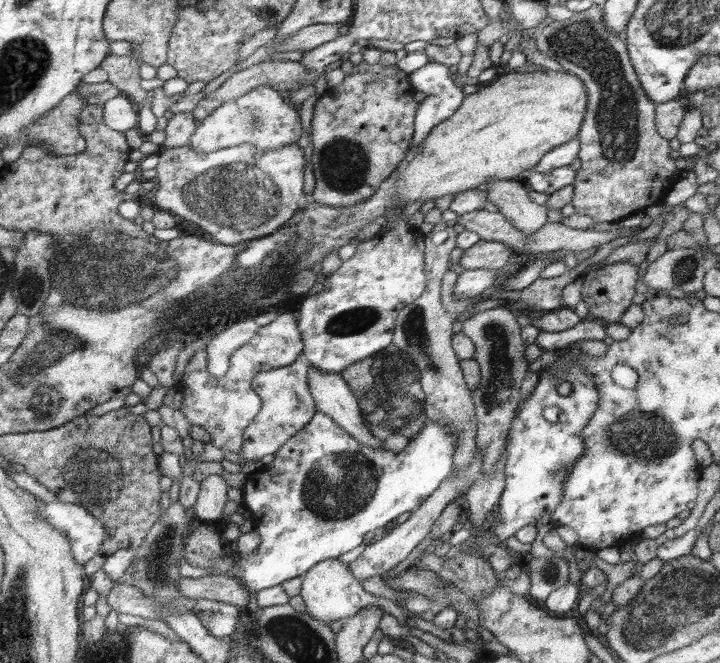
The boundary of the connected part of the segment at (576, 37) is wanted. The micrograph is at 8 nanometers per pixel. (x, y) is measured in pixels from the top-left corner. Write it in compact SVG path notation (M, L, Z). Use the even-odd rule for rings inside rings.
M594 4L568 19L552 21L536 34L535 42L546 57L555 60L570 74L579 76L589 92L586 118L577 138L580 143L577 158L580 158L582 165L573 183L574 198L571 203L576 213L595 218L599 223L617 223L626 214L640 212L642 208L660 202L666 196L670 184L674 185L679 180L676 179L676 162L668 156L668 139L662 138L658 132L656 104L652 103L643 84L639 82L627 42L624 44L620 35L614 35L607 29L604 10Z

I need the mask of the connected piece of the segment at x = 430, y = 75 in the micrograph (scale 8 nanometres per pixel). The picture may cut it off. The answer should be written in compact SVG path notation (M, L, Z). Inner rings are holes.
M428 62L428 64L410 75L411 84L415 91L426 94L425 103L420 104L418 112L415 114L415 136L411 142L412 147L426 140L431 131L440 125L440 122L447 121L463 105L466 95L460 85L452 81L450 73L451 69L444 66L443 63Z

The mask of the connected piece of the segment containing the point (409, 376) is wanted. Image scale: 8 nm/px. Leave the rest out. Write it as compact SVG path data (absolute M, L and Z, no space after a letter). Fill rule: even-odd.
M392 343L371 357L355 362L340 375L351 386L367 425L380 440L384 441L393 433L404 432L410 441L419 433L427 420L422 411L425 394L419 382L420 370L401 348Z

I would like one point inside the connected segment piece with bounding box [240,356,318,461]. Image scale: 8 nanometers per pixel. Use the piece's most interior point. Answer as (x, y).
(287, 406)

